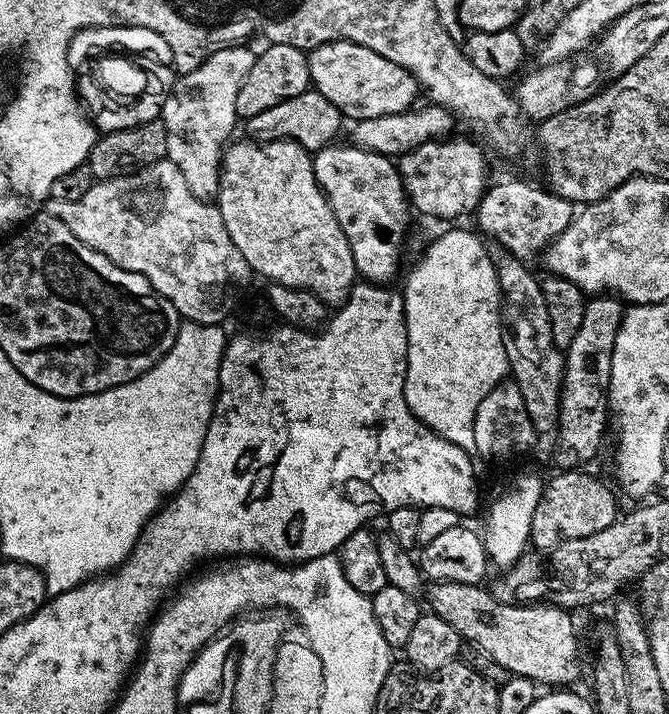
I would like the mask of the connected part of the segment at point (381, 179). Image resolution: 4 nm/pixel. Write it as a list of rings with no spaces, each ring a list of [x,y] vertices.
[[[333,142],[313,155],[314,174],[330,210],[334,210],[334,218],[338,218],[338,226],[342,226],[342,234],[346,234],[346,242],[350,242],[350,254],[354,254],[357,273],[369,284],[384,284],[391,281],[388,279],[400,268],[400,243],[408,232],[410,205],[404,193],[400,169],[393,157],[357,148],[348,142],[340,143]]]

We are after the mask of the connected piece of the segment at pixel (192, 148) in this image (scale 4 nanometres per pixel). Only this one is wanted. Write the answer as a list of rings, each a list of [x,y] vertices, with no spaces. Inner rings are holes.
[[[225,46],[206,57],[202,66],[177,75],[163,97],[164,109],[158,112],[166,126],[166,158],[182,170],[186,186],[200,200],[211,201],[220,191],[220,160],[238,125],[238,90],[257,58],[255,51],[232,47]]]

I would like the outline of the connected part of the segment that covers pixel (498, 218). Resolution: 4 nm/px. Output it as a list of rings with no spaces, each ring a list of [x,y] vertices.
[[[504,180],[501,184],[493,183],[474,213],[474,219],[480,223],[479,231],[497,240],[503,251],[509,256],[516,257],[524,262],[527,256],[543,253],[552,240],[566,230],[572,221],[574,205],[568,200],[563,200],[547,187],[535,188],[524,180]]]

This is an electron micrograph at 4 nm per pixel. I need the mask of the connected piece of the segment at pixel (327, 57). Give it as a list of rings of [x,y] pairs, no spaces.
[[[349,40],[326,42],[307,53],[311,87],[338,106],[341,117],[355,122],[366,118],[382,118],[382,114],[407,112],[417,103],[418,85],[402,66],[366,50]]]

